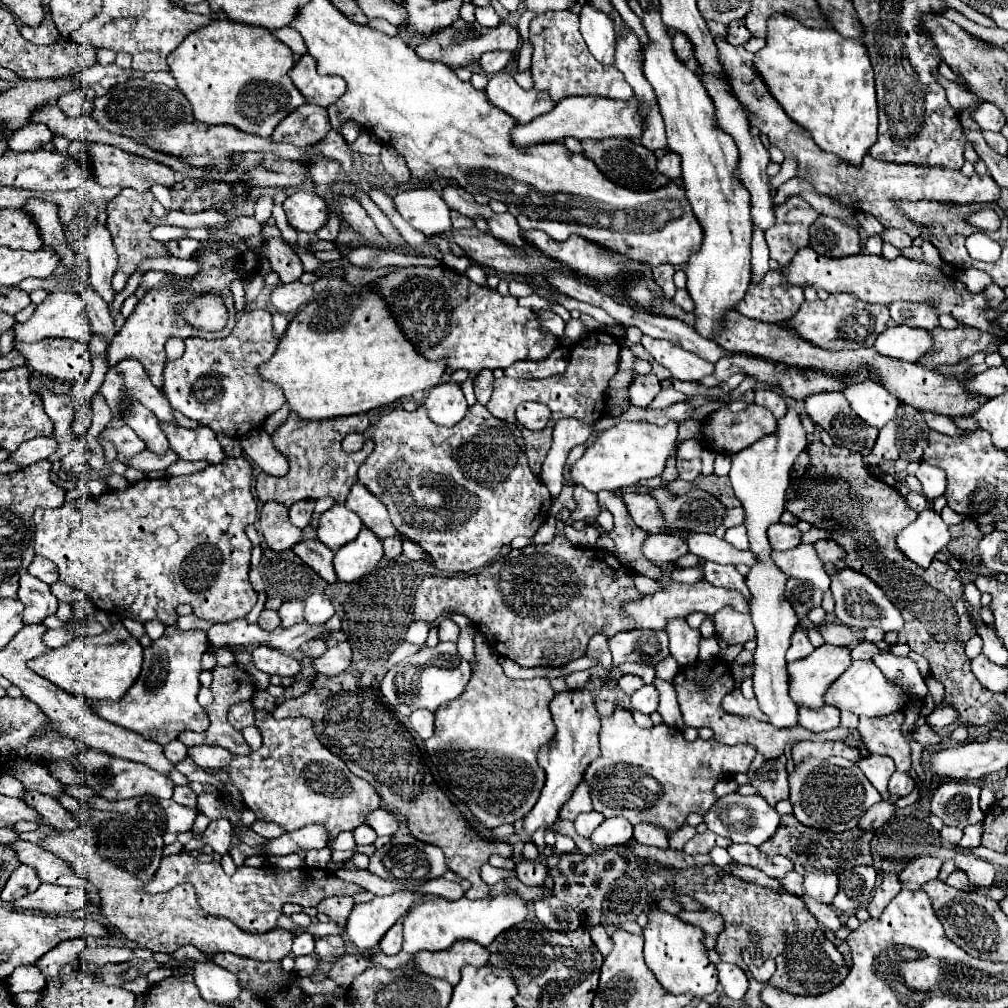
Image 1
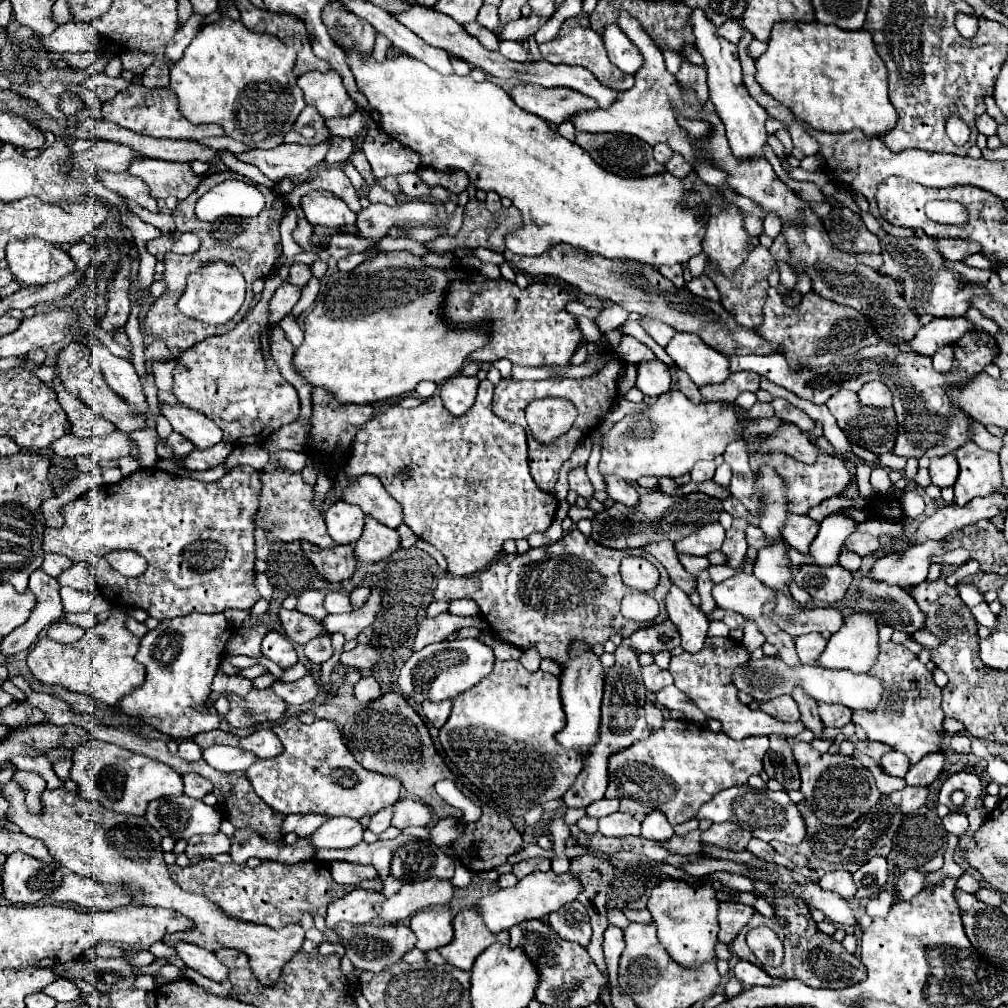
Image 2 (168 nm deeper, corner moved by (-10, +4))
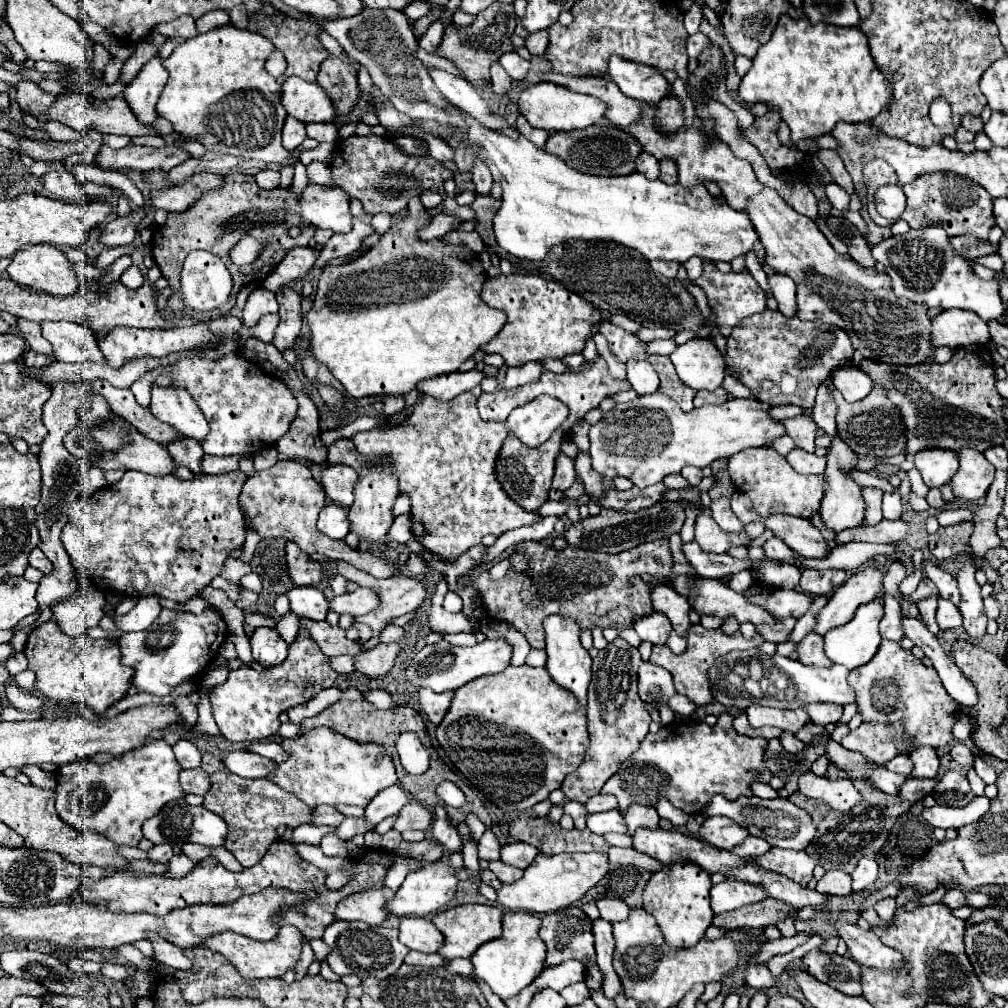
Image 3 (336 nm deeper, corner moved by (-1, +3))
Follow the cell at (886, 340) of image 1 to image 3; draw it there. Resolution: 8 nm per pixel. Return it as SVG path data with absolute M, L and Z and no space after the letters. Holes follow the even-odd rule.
M944 310L932 318L930 344L934 348L986 344L990 340L986 322L968 310Z

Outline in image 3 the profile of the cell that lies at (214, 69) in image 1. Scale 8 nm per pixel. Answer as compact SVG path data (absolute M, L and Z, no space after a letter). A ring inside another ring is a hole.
M220 26L206 34L198 34L178 46L164 60L170 78L160 94L156 112L174 124L174 130L184 138L202 136L206 150L262 160L268 164L290 162L292 152L282 146L282 126L286 110L282 106L282 86L266 72L264 64L274 52L274 44L254 32L234 26ZM236 120L242 122L242 132L236 136Z

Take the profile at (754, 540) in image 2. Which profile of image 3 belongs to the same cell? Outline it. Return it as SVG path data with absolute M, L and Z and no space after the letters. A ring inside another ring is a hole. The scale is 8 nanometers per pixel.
M770 538L762 544L762 550L764 550L764 556L768 560L778 560L778 562L788 562L788 564L794 564L794 554L790 552L790 548L786 548L786 544L782 544L782 540L778 538Z

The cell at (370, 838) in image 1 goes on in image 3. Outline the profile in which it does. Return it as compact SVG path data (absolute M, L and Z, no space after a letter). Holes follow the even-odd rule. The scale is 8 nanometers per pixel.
M394 784L390 788L382 790L378 796L374 796L374 800L366 806L364 820L370 826L370 830L374 830L384 818L396 816L406 802L408 802L406 792L400 786Z

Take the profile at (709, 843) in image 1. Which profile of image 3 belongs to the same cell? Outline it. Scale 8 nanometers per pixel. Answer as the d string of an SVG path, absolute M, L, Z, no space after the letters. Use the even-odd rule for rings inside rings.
M726 816L706 818L704 824L700 826L700 838L704 842L708 842L716 848L724 848L724 850L732 850L734 846L744 842L746 836L748 836L746 828L734 824Z

